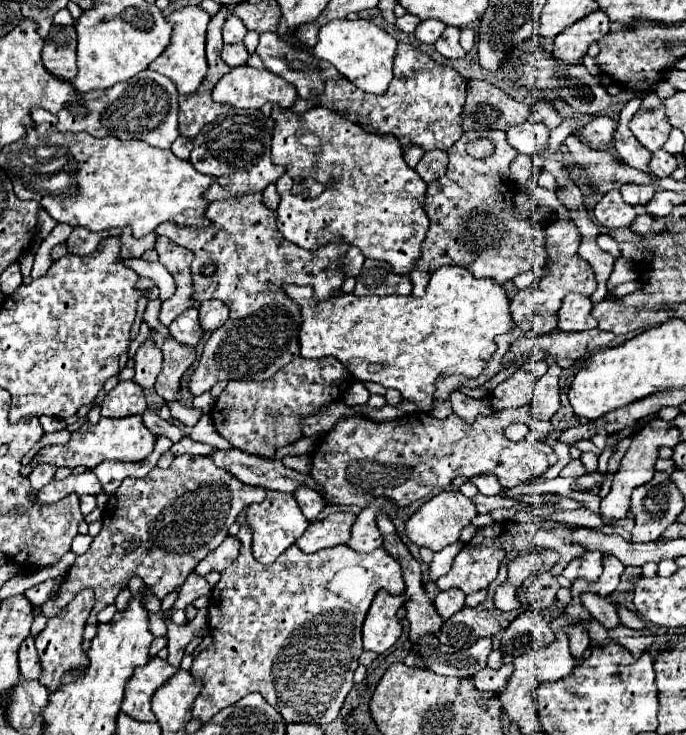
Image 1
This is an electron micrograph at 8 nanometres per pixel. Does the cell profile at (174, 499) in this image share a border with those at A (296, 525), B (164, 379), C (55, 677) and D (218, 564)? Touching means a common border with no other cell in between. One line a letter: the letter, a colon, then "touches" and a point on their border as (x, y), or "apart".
A: touches (256, 501)
B: apart
C: touches (90, 611)
D: touches (208, 553)

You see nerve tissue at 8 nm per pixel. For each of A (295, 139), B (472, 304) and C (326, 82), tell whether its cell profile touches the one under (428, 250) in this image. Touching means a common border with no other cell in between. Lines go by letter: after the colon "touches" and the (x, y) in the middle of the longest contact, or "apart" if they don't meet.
A: touches (426, 231)
B: touches (458, 266)
C: touches (455, 142)

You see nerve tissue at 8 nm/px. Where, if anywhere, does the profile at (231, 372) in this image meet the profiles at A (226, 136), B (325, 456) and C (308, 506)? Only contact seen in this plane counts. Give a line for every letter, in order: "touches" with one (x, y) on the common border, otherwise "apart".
A: touches (238, 196)
B: apart
C: apart

